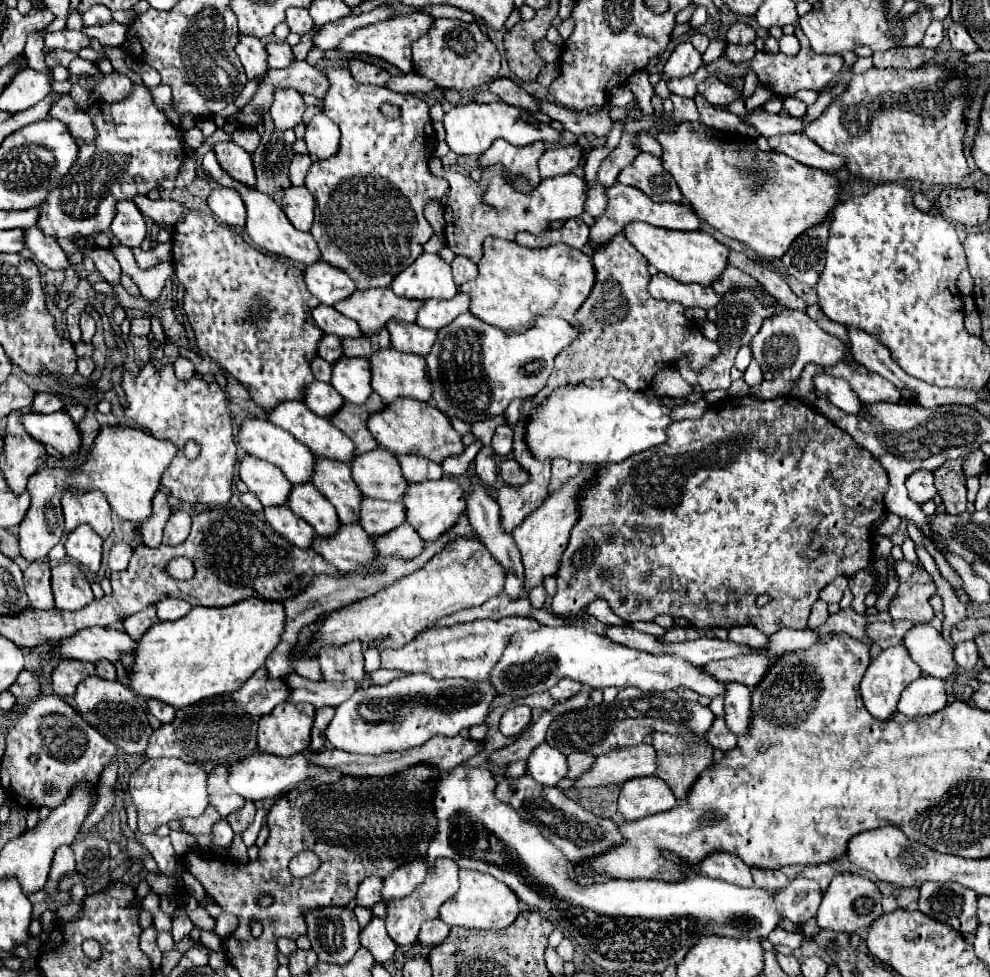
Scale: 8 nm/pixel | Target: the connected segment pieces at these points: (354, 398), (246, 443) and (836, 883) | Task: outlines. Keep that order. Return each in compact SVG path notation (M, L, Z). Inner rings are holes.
M342 357L332 369L332 387L350 403L362 405L372 393L370 361L362 357Z
M246 419L242 423L242 429L238 433L238 441L240 445L254 457L264 459L268 463L274 463L290 483L298 485L298 483L308 483L312 479L314 473L314 465L316 465L316 457L314 453L310 453L310 449L306 449L306 445L302 445L300 441L296 441L290 433L286 433L282 427L270 423L270 421L262 421L262 419Z
M840 873L838 877L832 879L828 885L824 899L818 909L818 925L822 929L832 929L832 931L844 931L844 933L854 933L860 929L868 929L880 915L882 915L882 905L880 905L880 889L866 877L862 875L852 875L852 873Z

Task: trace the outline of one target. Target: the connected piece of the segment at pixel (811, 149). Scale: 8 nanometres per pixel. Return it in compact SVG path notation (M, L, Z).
M786 133L786 135L770 137L770 147L776 153L784 153L808 167L816 167L822 171L836 171L846 165L846 159L842 155L824 151L804 133Z

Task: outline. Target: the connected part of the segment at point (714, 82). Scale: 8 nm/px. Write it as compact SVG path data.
M708 77L704 83L700 83L698 93L704 95L710 105L728 105L728 103L740 99L740 93L736 93L732 87L728 87L718 77L716 79Z

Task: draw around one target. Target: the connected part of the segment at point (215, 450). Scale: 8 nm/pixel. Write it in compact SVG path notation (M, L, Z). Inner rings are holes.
M146 363L136 377L124 373L122 387L128 399L126 415L136 421L138 427L148 429L156 439L168 439L178 447L176 459L162 475L162 485L170 495L192 505L228 505L236 471L236 445L232 419L226 409L226 393L220 385L202 379L180 381L176 379L172 365L162 365L158 369L154 363ZM188 439L200 443L202 451L198 459L186 459L184 443Z

